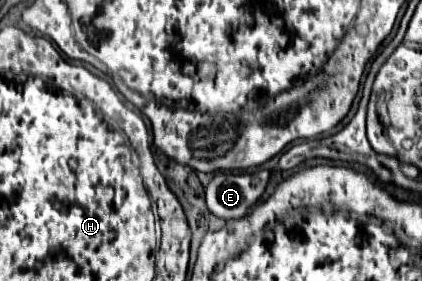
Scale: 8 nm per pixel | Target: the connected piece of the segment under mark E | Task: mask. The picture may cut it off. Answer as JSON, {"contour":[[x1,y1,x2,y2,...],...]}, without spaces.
{"contour":[[268,170,254,172,252,176,218,172,206,186,206,206,218,218,242,218,260,200,264,194,260,188,264,188,268,180]]}

